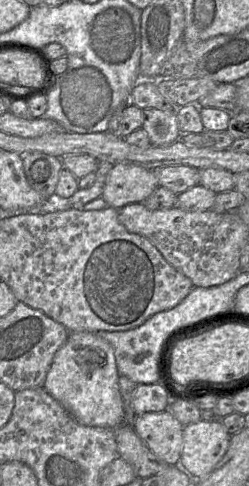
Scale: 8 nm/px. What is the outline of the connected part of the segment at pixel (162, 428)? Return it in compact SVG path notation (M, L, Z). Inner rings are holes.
M169 410L136 414L133 428L156 456L170 466L180 465L184 426Z

